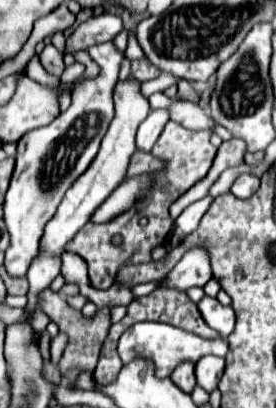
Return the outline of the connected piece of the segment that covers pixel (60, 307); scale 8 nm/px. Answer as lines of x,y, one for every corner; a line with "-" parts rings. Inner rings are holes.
44,289
38,293
38,303
42,307
42,311
62,329
68,333
68,345
60,357
60,373
64,375
66,371
70,371
72,367
76,367
78,371
94,371
96,363
98,363
98,355
100,355
100,349
102,349
102,343
108,335
108,329
110,329
110,311
108,309
100,309
96,313
96,317
92,319
84,319
80,315
80,311
74,311
60,293
54,293
52,289

